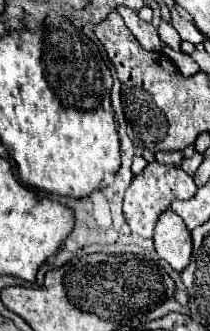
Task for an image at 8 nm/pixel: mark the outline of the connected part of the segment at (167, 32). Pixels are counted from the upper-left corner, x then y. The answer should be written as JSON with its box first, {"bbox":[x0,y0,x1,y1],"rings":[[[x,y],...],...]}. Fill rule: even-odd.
{"bbox":[159,20,183,52],"rings":[[[161,20],[159,36],[161,36],[161,42],[169,44],[169,46],[171,46],[173,50],[177,50],[177,52],[183,52],[183,50],[181,50],[181,38],[179,38],[177,30],[175,30],[171,24],[167,24],[167,22],[163,22],[163,20]]]}

